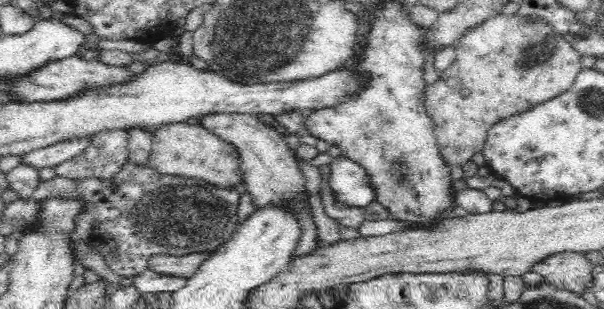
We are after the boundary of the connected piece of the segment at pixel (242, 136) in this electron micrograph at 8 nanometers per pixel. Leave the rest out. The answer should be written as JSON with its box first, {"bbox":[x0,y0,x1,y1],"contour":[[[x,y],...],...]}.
{"bbox":[200,114,317,256],"contour":[[[212,114],[201,117],[200,125],[215,133],[221,140],[233,144],[239,156],[239,168],[243,173],[246,192],[253,198],[254,208],[265,206],[294,206],[298,210],[298,221],[302,235],[294,256],[309,254],[317,248],[317,229],[313,222],[308,203],[299,200],[305,196],[304,172],[299,168],[294,154],[287,147],[285,139],[271,125],[261,122],[257,117],[245,114]]]}

